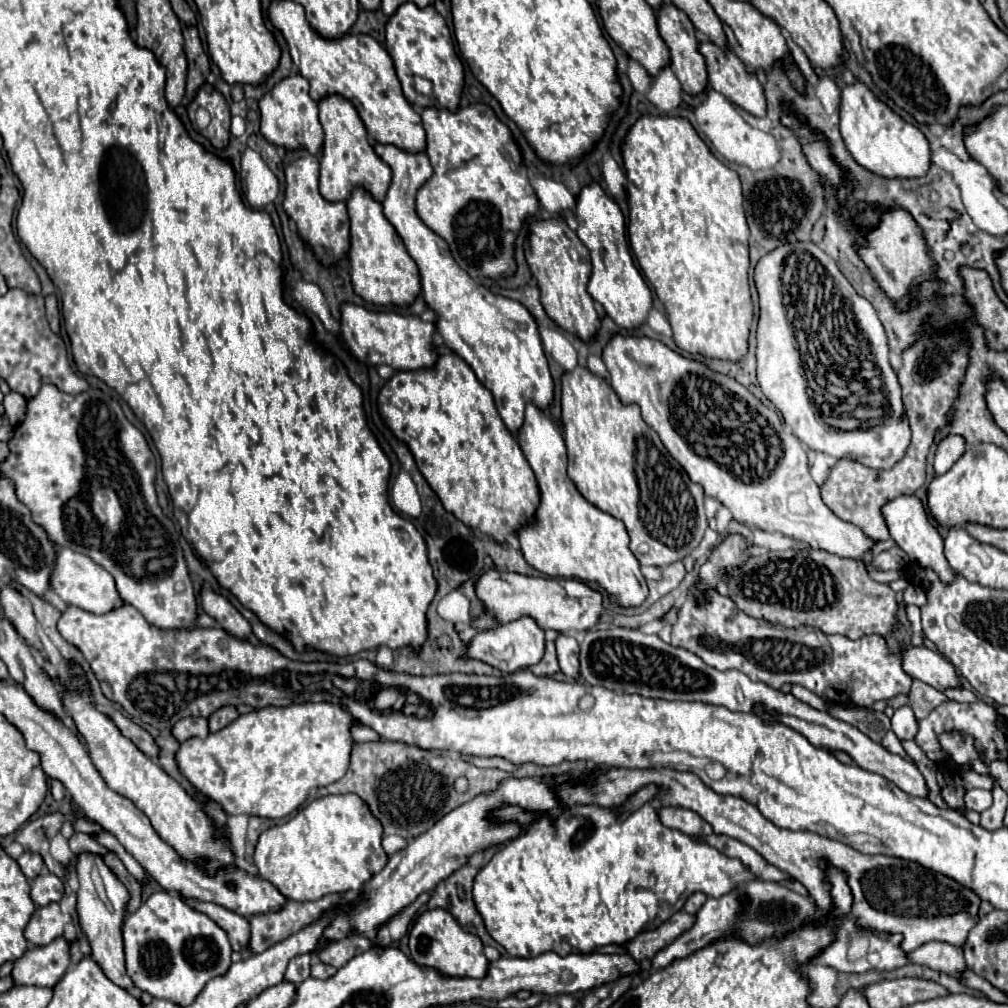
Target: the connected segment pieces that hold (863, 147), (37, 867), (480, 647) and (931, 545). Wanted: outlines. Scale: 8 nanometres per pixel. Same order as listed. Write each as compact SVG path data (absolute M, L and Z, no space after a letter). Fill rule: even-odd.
M855 80L853 84L841 88L839 116L841 116L841 134L847 144L847 150L867 170L879 172L881 176L925 176L927 174L927 168L931 164L931 152L925 134L915 124L909 124L907 120L897 116L897 112L893 112L885 102L877 100L877 96L863 82Z
M23 852L23 856L17 860L17 864L21 866L27 880L33 880L43 870L43 858L35 852Z
M523 616L509 624L501 624L495 630L479 632L479 636L475 636L467 646L467 656L487 662L503 672L515 672L519 668L529 668L529 666L537 664L543 658L543 654L545 654L545 632L529 616ZM507 648L509 648L509 660L503 660L501 652L505 652Z
M901 494L901 496L897 496L895 500L883 504L881 512L883 512L883 520L885 520L887 528L889 528L891 538L909 556L909 560L913 564L919 564L923 568L933 568L935 572L939 572L939 576L943 576L943 580L951 580L953 570L947 564L945 554L943 554L943 538L939 534L937 526L931 522L923 502L915 494Z

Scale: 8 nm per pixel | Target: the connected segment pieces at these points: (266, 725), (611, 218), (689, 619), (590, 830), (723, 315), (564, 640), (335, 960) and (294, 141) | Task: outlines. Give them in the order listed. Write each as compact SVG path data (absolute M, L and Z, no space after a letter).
M327 702L291 704L285 708L261 708L239 716L227 728L209 734L207 738L189 738L179 744L175 762L181 774L199 790L203 798L209 798L223 806L229 814L247 814L261 818L283 818L297 810L311 788L321 788L337 782L347 772L349 752L353 738L349 728L355 720L343 712L343 708Z
M591 182L581 188L573 214L579 220L577 236L591 252L593 270L587 286L591 298L597 300L621 328L633 330L635 326L641 326L647 320L647 312L653 306L653 300L647 282L633 262L625 238L625 218L619 204L597 182Z
M691 588L687 594L685 604L679 610L679 618L673 624L673 638L671 644L685 648L697 654L705 664L717 670L739 670L745 672L751 680L765 682L773 688L781 688L783 684L801 684L803 688L811 690L813 694L821 696L829 704L851 704L869 708L879 700L891 700L899 694L909 694L911 678L901 670L899 656L887 654L885 640L877 634L863 636L859 640L849 640L841 634L827 636L813 626L799 626L799 628L785 628L779 624L771 624L765 620L755 620L743 614L729 596L721 596L715 588L711 590L697 590Z
M649 802L643 804L641 808L637 808L635 812L631 812L631 816L627 820L623 820L623 822L619 822L617 812L613 808L577 804L577 806L571 806L569 810L559 812L559 816L555 816L555 818L543 816L543 818L539 818L539 820L523 826L521 834L517 838L509 840L489 860L489 864L475 876L473 898L475 898L479 914L483 916L487 932L511 956L539 956L539 952L555 952L555 954L561 956L561 948L563 948L561 940L567 940L569 952L591 952L591 950L597 950L601 946L607 946L607 944L625 944L627 940L633 940L639 932L643 932L647 928L657 928L661 922L665 922L667 918L671 918L675 912L679 912L683 908L683 904L687 902L687 898L693 896L695 892L703 892L707 896L719 898L719 896L731 892L735 886L747 882L749 878L751 878L751 872L737 858L729 858L729 856L721 854L719 850L709 848L705 842L699 842L699 840L695 840L695 838L691 838L691 836L687 836L683 832L675 832L675 830L663 826L661 820L659 820L657 808L651 806Z
M641 116L623 140L621 156L627 176L629 244L645 278L665 306L675 344L709 358L741 360L747 352L753 302L747 284L749 228L739 174L711 154L693 124L683 116Z
M559 634L555 640L555 646L557 646L557 660L561 666L561 672L569 680L575 680L575 676L579 676L579 644L577 644L577 640L567 634Z
M351 934L351 936L343 938L343 940L327 944L317 954L317 960L321 960L323 964L331 964L335 968L341 968L343 964L347 964L347 960L355 958L357 954L367 952L371 946L373 946L373 942L369 938L359 936L359 934Z
M301 74L285 76L279 84L275 84L261 100L261 134L277 146L287 150L307 148L311 154L317 154L323 144L323 128L317 118L317 102L309 96L309 82Z

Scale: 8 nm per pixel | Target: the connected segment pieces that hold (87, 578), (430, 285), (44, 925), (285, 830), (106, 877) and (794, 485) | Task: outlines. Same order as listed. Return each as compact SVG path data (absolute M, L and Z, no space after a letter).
M57 548L57 552L59 552L59 560L55 562L55 572L51 574L51 586L63 602L93 614L107 614L125 604L125 600L117 592L115 578L103 566L99 566L85 554L71 552L69 548Z
M373 142L375 154L393 172L391 186L383 200L383 214L401 236L421 276L421 290L427 306L437 314L437 332L449 350L459 354L475 372L477 380L493 394L505 426L515 434L523 424L527 402L547 410L553 400L553 380L539 338L537 322L525 306L477 284L451 256L449 244L429 230L415 212L415 194L431 178L433 166L425 152L407 152L393 144Z
M59 904L39 906L25 928L25 938L35 946L45 946L63 934L67 922L71 922L71 916L63 914Z
M331 794L313 800L289 822L265 830L255 846L255 864L259 876L291 900L303 902L319 900L327 894L359 892L387 864L381 834L379 820L371 816L359 796Z
M79 854L75 866L79 878L79 892L77 892L77 912L79 922L85 936L91 942L93 960L99 964L103 974L117 984L119 988L131 990L135 984L125 972L125 958L123 958L123 940L121 940L121 924L125 918L125 904L129 900L127 888L113 876L113 872L99 860L99 854Z
M615 334L603 348L601 358L621 402L639 404L643 420L659 434L669 454L685 468L695 484L703 486L705 496L711 496L729 508L737 522L765 532L781 532L789 538L807 542L811 548L821 548L841 558L863 558L871 550L873 540L869 536L857 526L839 520L827 504L823 504L819 486L809 474L807 452L801 442L787 432L779 414L763 406L735 378L713 372L707 364L685 358L663 342L647 336Z

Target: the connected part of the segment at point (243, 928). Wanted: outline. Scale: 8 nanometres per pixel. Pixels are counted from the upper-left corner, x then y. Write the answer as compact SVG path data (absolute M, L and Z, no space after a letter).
M183 898L183 902L187 906L191 906L197 912L207 914L219 928L223 928L227 932L227 938L231 942L231 948L235 952L247 952L247 940L249 940L249 928L247 928L247 920L219 904L211 904L211 902L201 902L195 898Z

